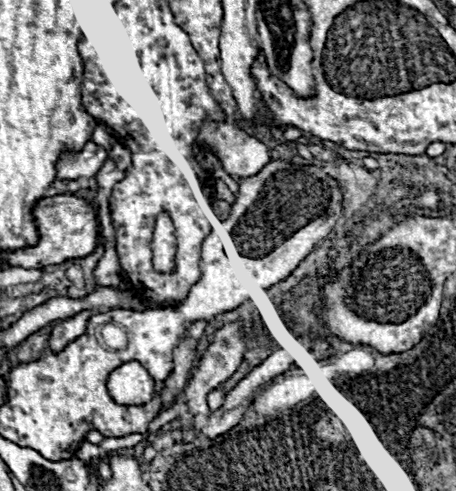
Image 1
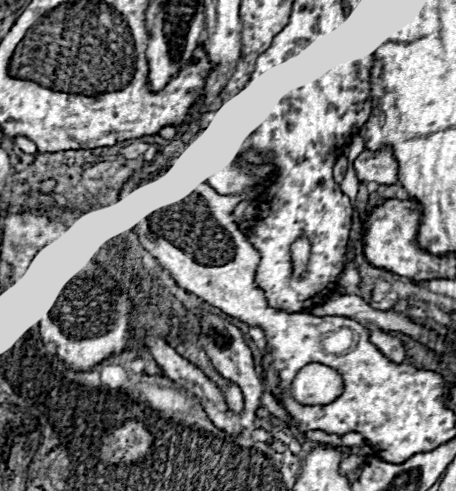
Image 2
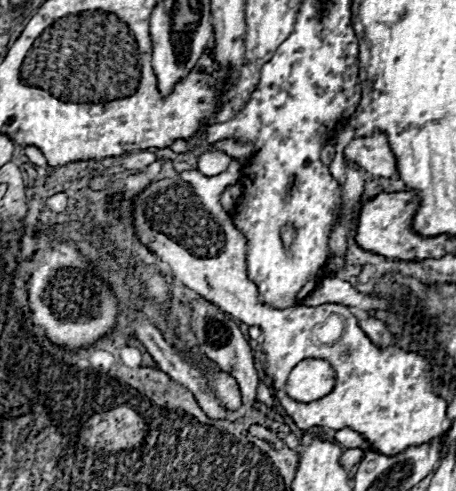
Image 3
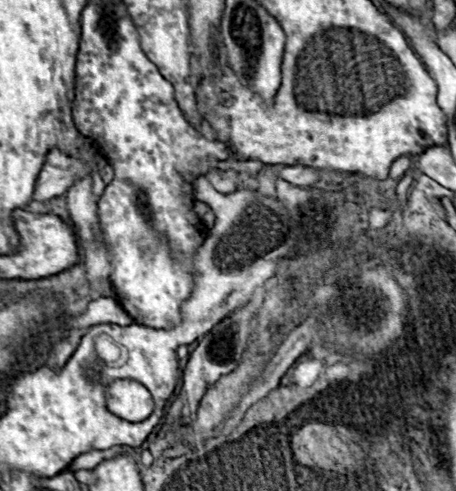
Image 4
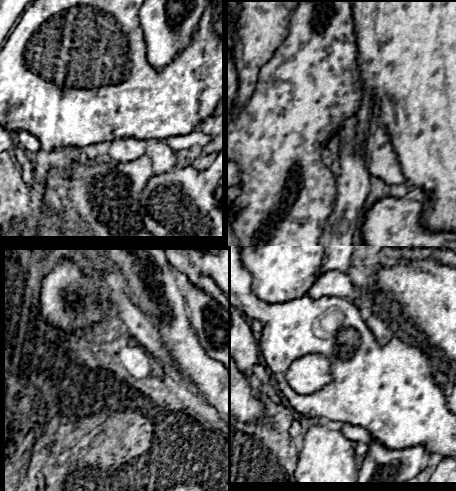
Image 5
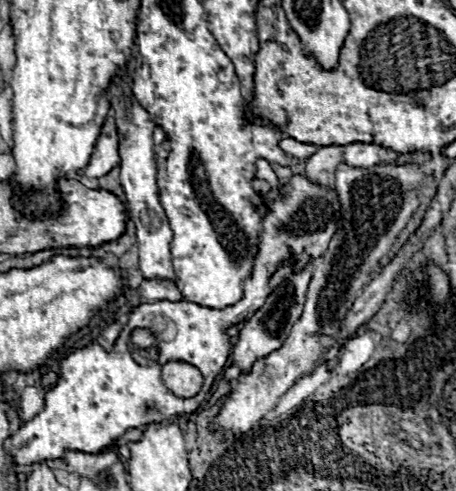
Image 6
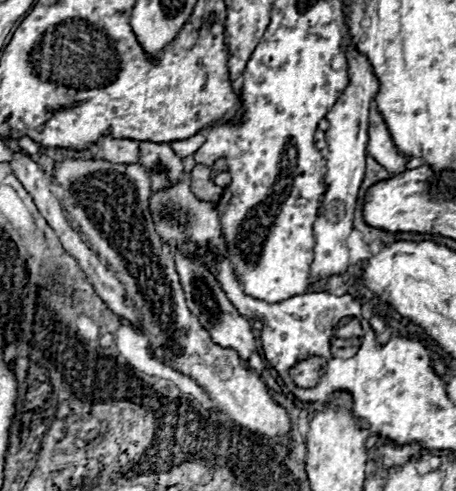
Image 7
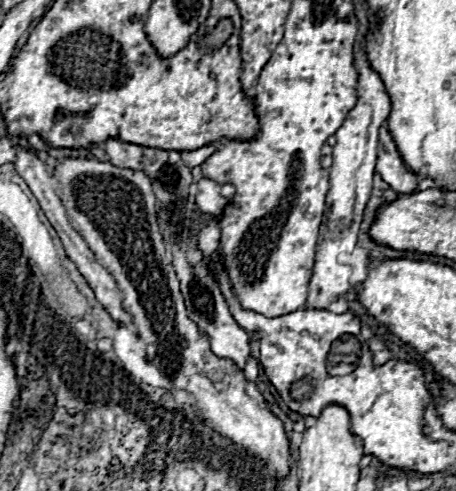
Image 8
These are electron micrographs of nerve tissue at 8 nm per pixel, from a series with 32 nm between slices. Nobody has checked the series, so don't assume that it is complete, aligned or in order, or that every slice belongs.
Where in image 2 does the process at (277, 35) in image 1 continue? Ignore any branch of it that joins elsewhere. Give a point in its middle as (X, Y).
(175, 20)

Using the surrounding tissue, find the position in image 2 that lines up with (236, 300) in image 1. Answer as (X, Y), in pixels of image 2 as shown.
(217, 301)

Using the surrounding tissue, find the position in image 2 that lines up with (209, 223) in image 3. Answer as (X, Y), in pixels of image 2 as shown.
(217, 234)

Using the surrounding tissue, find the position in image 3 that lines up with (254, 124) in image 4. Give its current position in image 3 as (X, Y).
(179, 108)

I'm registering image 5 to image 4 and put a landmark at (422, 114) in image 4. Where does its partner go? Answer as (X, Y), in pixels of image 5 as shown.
(5, 91)

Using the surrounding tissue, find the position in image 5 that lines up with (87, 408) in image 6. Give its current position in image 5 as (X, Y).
(401, 406)

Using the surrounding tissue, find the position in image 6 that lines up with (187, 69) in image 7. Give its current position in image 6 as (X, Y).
(293, 73)

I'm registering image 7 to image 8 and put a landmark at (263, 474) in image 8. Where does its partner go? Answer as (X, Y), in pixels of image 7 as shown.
(272, 461)

